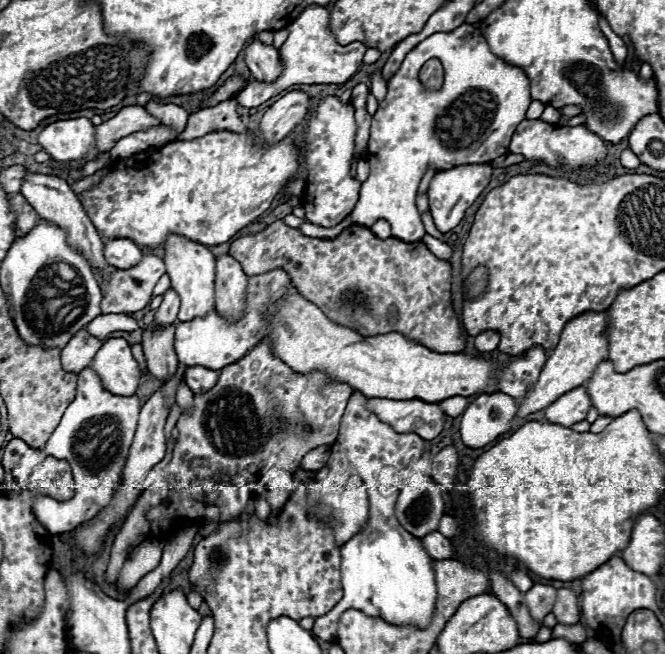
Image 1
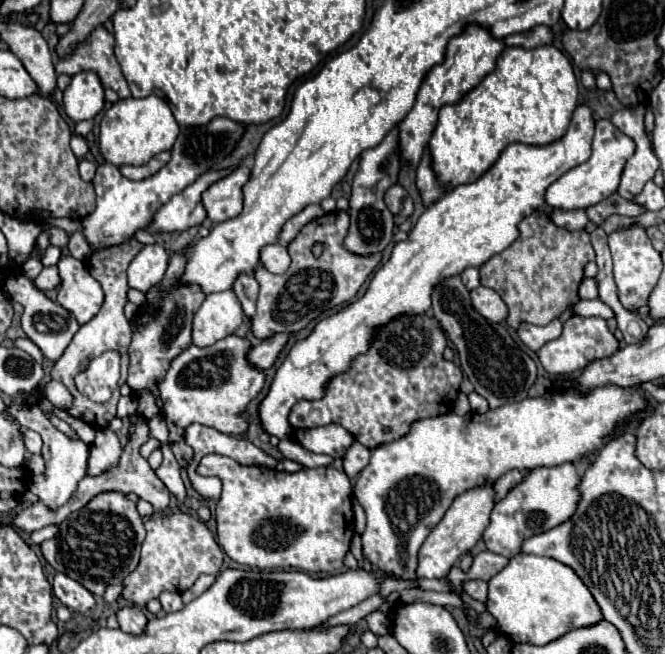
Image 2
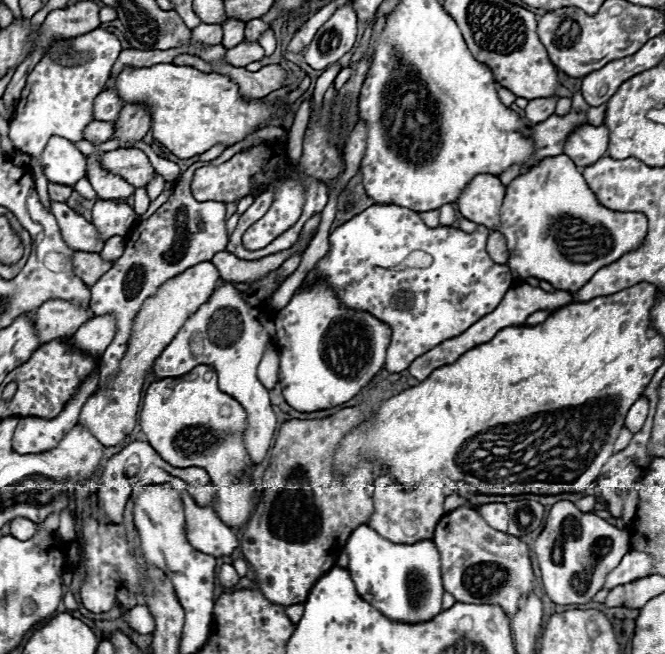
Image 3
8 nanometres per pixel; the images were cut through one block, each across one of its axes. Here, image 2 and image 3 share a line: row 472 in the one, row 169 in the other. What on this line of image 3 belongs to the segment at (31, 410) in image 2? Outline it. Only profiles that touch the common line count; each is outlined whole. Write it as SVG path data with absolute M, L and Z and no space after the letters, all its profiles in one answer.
M52 136L38 158L38 164L44 168L44 176L52 184L74 186L86 176L86 156L66 138Z

